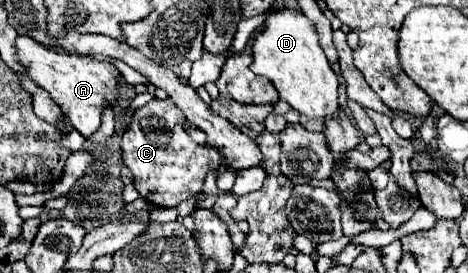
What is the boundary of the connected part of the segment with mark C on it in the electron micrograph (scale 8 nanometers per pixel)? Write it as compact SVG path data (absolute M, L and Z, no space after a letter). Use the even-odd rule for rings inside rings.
M153 98L133 114L129 128L121 138L123 164L133 172L135 188L139 194L155 206L179 206L181 200L197 194L207 172L219 166L219 152L215 148L193 142L183 128L183 120L185 114L181 114L171 98Z

